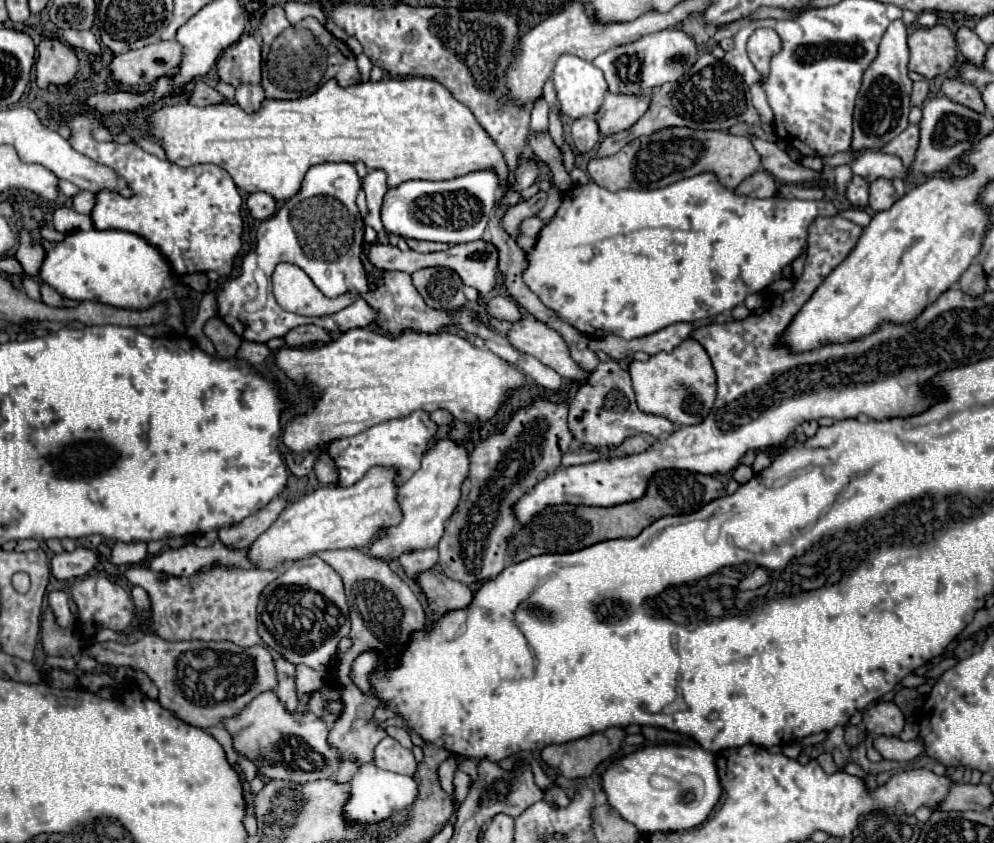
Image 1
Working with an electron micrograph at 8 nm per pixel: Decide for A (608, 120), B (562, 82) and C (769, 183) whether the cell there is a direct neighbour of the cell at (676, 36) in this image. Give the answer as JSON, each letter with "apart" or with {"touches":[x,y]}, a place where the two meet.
{"A":{"touches":[628,93]},"B":{"touches":[602,74]},"C":"apart"}

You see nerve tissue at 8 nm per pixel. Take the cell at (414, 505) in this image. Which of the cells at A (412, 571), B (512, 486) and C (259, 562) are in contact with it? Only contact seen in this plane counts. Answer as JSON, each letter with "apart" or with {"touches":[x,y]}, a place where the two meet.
{"A":{"touches":[415,551]},"B":{"touches":[458,499]},"C":{"touches":[389,524]}}

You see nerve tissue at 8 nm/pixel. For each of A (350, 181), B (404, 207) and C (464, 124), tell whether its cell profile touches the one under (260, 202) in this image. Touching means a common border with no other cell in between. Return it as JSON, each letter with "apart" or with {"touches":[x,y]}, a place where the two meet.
{"A":{"touches":[270,215]},"B":"apart","C":{"touches":[267,193]}}

